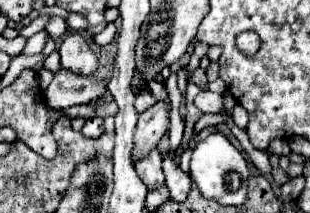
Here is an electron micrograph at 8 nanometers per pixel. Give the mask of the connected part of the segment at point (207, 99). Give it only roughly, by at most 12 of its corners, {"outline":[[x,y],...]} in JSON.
{"outline":[[200,90],[194,106],[204,114],[224,108],[222,94]]}

